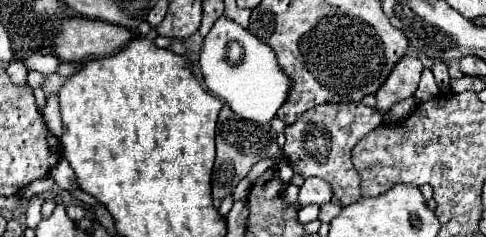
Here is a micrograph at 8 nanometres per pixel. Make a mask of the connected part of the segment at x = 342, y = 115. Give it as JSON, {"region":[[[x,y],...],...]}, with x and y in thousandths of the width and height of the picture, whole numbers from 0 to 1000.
{"region":[[[743,430],[722,439],[665,439],[632,464],[615,515],[591,532],[586,549],[586,667],[607,726],[636,743],[656,743],[673,759],[685,793],[685,827],[702,869],[718,869],[743,835],[743,751],[722,692],[726,616],[772,532],[788,515],[788,481],[776,456],[759,456]]]}

